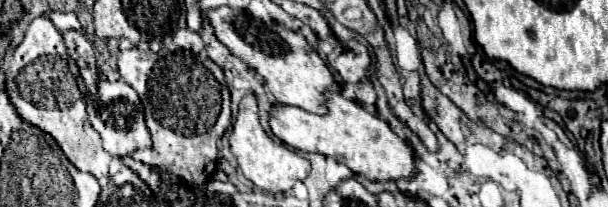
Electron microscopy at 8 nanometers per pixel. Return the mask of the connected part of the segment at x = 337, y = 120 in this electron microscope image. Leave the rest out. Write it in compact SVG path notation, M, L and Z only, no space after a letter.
M326 92L324 96L326 114L312 114L296 106L276 102L268 120L274 136L294 150L332 156L334 160L346 164L354 174L362 174L368 180L384 182L414 174L416 160L412 148L398 138L384 120L368 114L358 102L346 100L340 92Z

